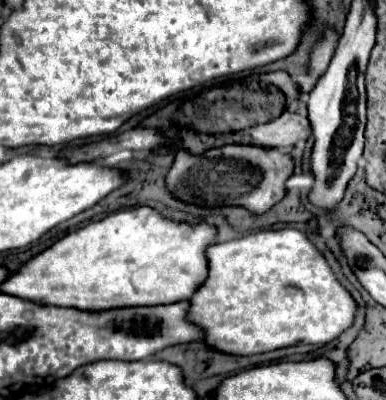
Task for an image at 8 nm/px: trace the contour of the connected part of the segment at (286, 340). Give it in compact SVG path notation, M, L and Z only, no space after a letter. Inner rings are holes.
M281 228L249 232L237 240L209 246L207 280L189 298L187 322L203 330L205 346L221 354L253 356L295 344L327 344L353 324L355 308L355 300L335 280L329 264L307 236L295 228Z

